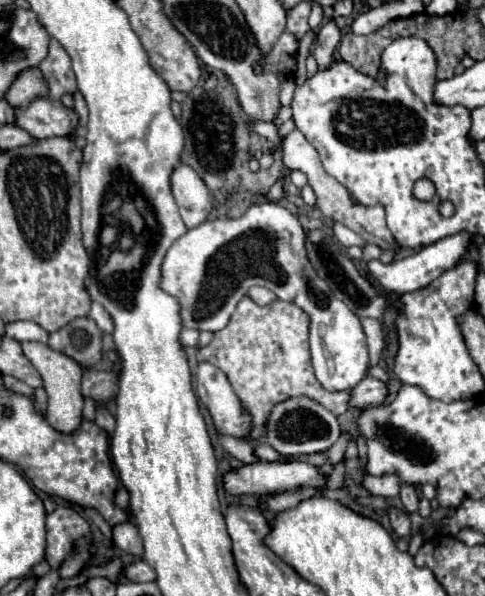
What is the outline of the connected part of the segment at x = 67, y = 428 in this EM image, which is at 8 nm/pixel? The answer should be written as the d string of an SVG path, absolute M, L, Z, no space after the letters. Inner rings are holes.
M22 342L22 350L44 380L44 390L48 394L48 414L46 414L48 424L62 434L74 434L82 424L82 406L84 406L84 398L80 394L82 368L72 358L66 358L62 352L56 352L42 342Z

